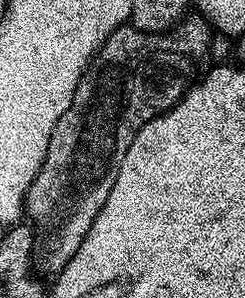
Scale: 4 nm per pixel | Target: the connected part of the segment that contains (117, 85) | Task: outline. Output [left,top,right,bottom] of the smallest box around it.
[25,16,213,276]

